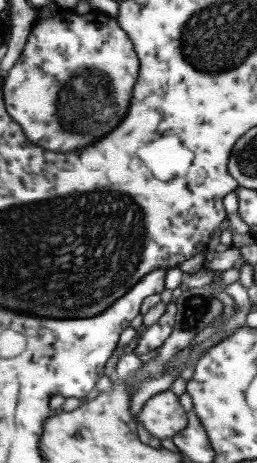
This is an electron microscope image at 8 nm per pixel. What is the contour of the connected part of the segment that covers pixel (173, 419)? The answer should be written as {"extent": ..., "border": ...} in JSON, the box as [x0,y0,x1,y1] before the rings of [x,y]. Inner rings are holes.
{"extent":[136,388,188,440],"border":[[[170,388],[166,392],[156,394],[144,412],[136,418],[154,438],[164,440],[164,438],[174,438],[188,426],[188,414],[184,406],[178,400],[178,394]]]}

